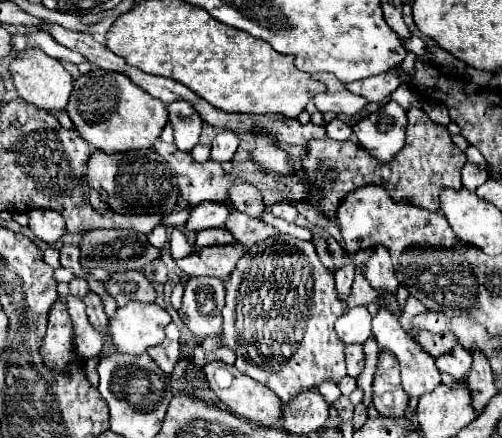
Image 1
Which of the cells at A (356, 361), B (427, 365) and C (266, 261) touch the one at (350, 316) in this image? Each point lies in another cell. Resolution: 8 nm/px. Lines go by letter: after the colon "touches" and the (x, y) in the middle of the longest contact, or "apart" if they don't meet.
A: touches (354, 343)
B: touches (371, 325)
C: touches (334, 328)

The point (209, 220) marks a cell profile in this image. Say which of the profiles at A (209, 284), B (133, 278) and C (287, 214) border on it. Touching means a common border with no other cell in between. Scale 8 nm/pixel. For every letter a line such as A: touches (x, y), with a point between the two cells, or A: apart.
A: apart
B: apart
C: apart

